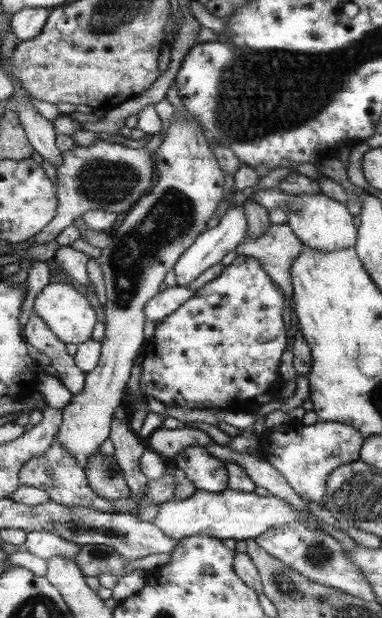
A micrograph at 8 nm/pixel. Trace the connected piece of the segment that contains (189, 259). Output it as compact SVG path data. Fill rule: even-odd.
M236 205L229 207L226 213L224 213L224 216L221 217L220 223L213 229L204 231L202 236L198 237L197 242L178 260L179 262L174 266L177 285L180 287L186 286L191 281L194 281L201 273L204 273L208 267L220 263L224 256L235 251L240 243L248 239L246 238L247 231L248 223L246 221L246 215L244 215L244 206Z

